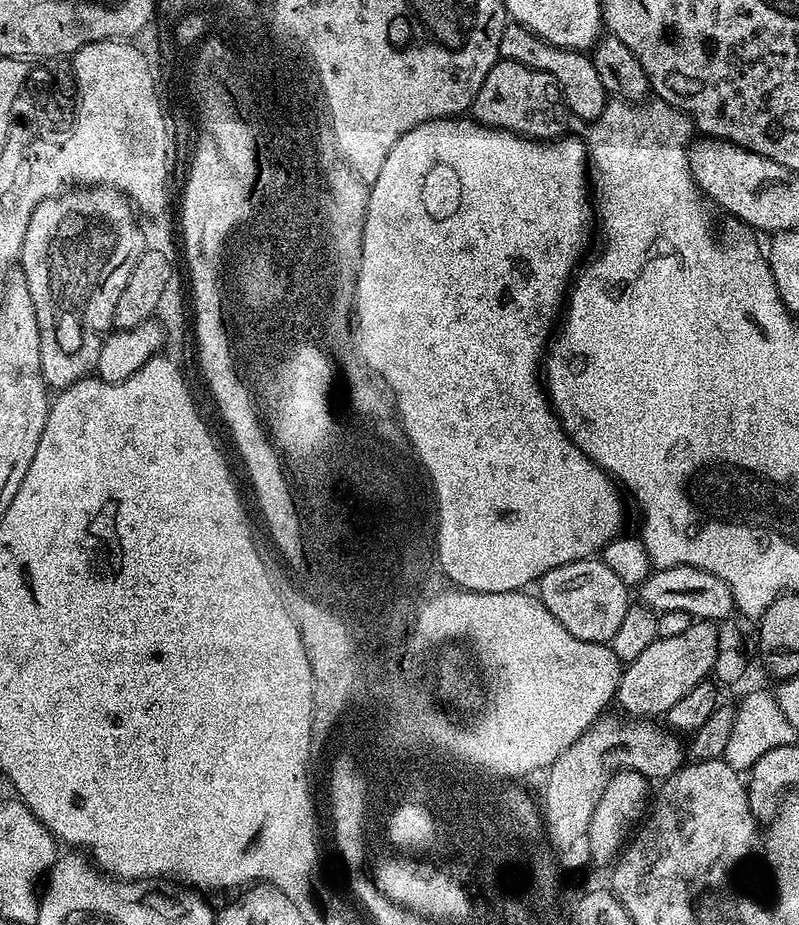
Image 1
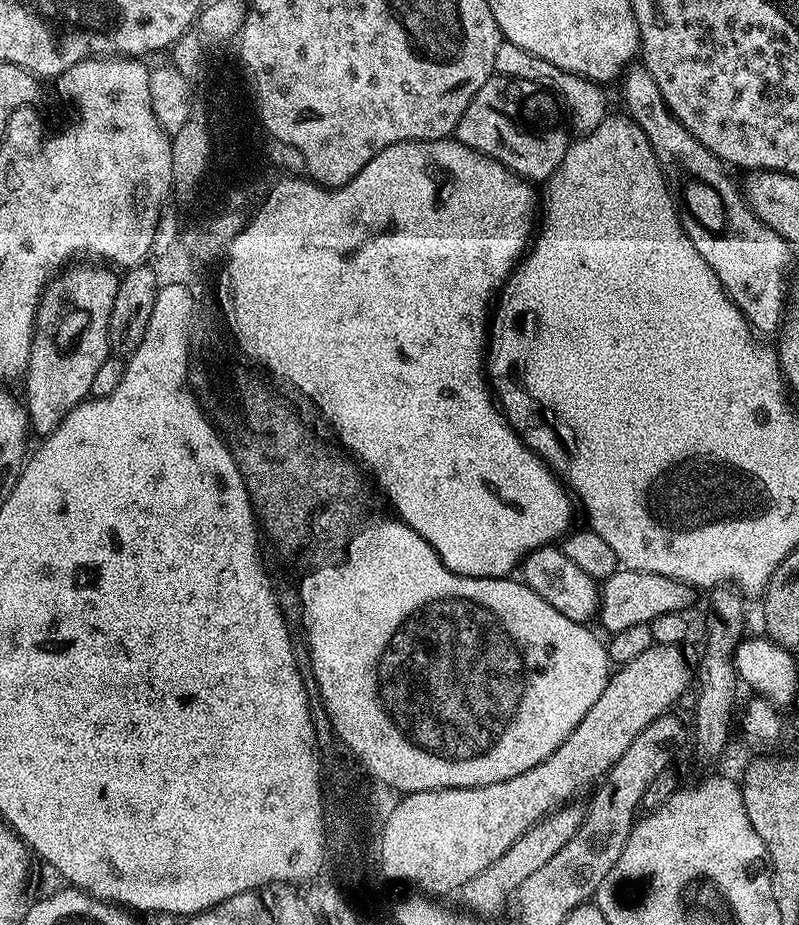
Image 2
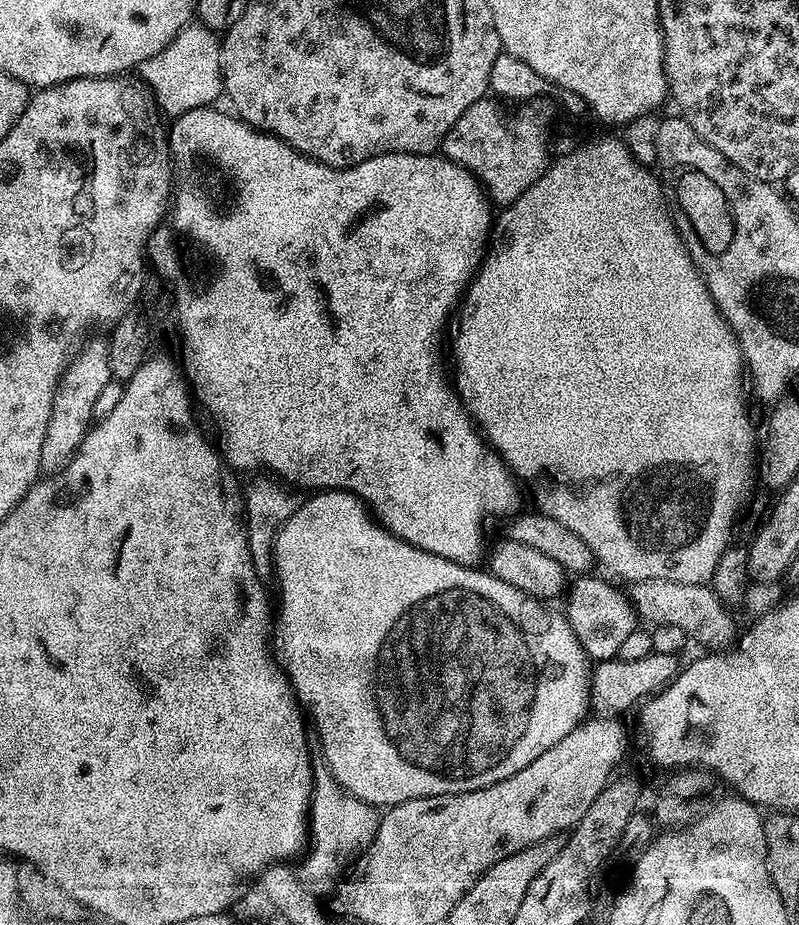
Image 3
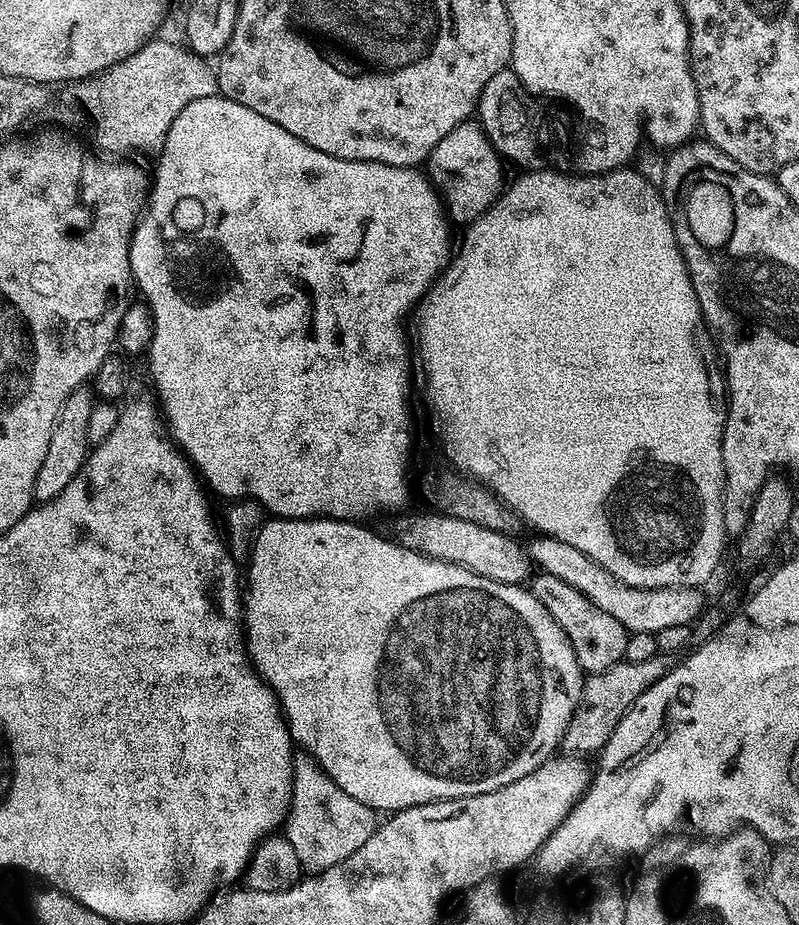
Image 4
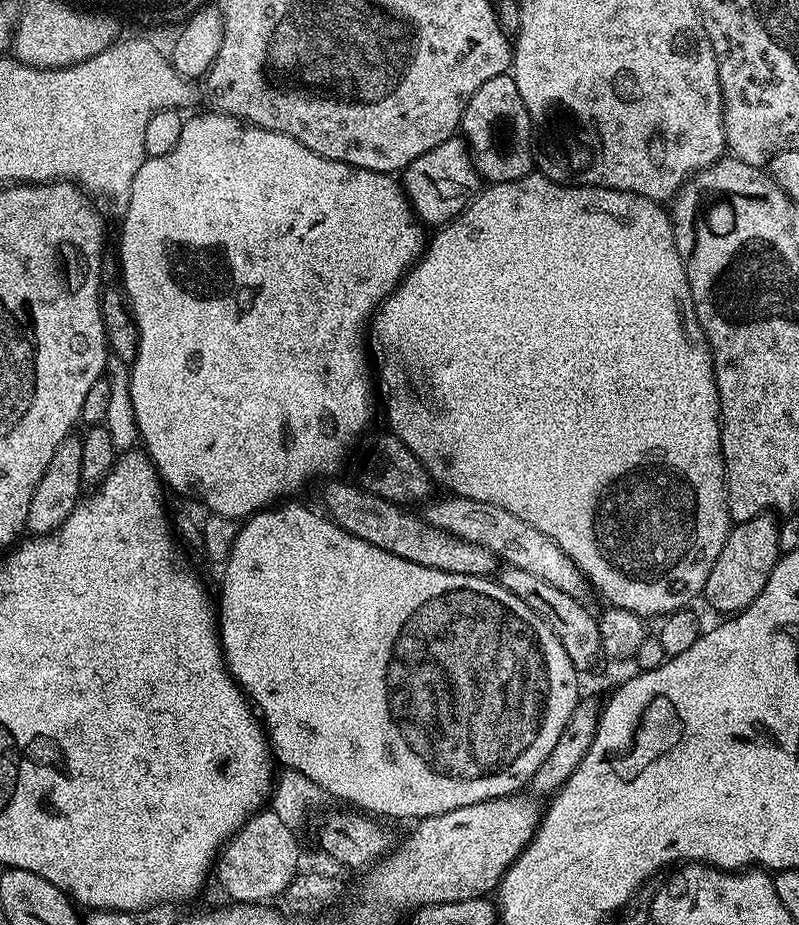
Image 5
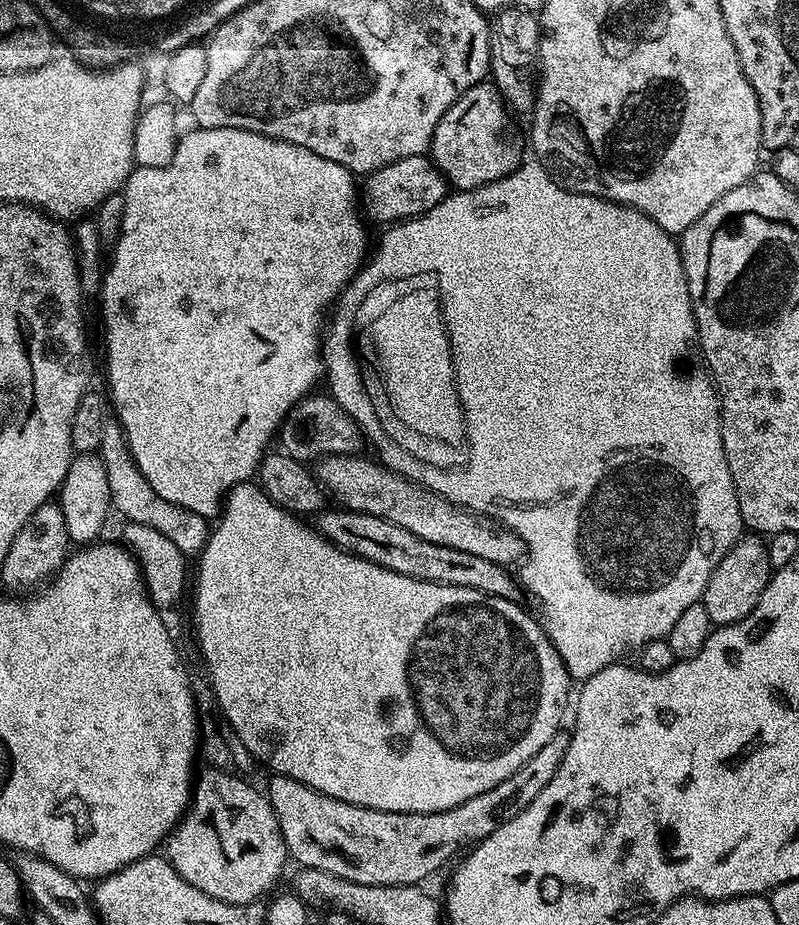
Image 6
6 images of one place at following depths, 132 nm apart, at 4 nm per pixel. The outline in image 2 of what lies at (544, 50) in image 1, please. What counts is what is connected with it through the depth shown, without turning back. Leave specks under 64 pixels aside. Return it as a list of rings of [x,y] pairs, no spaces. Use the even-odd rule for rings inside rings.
[[[501,39],[498,50],[494,54],[492,70],[495,75],[513,76],[519,80],[541,84],[543,88],[551,90],[566,105],[570,113],[571,127],[575,131],[577,128],[577,133],[587,134],[598,130],[598,126],[602,126],[604,117],[609,115],[608,96],[600,89],[603,87],[597,81],[587,80],[578,74],[570,74],[554,66],[554,62],[546,62],[546,58],[538,58],[538,54],[530,54],[530,50],[522,50],[522,46],[514,46],[514,42],[509,40]]]

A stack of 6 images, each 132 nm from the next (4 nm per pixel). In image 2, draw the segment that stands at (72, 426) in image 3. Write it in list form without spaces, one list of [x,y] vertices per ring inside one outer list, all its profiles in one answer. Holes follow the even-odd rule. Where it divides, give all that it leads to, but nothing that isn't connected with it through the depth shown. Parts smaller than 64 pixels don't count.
[[[108,266],[70,267],[63,269],[61,280],[49,279],[36,307],[36,326],[32,330],[32,350],[26,369],[28,382],[24,390],[28,394],[28,422],[31,431],[35,435],[37,432],[40,438],[51,436],[67,412],[89,399],[98,366],[110,359],[108,323],[120,276],[112,273],[113,269]]]

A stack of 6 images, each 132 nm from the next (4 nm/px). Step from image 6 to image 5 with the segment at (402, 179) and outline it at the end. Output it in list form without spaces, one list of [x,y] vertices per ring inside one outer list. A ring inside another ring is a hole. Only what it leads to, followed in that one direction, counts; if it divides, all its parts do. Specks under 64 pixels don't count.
[[[453,138],[434,146],[434,150],[426,150],[422,158],[414,158],[414,162],[407,164],[402,173],[402,187],[417,221],[428,226],[443,226],[459,216],[468,201],[478,195],[482,181],[472,165],[467,143]]]

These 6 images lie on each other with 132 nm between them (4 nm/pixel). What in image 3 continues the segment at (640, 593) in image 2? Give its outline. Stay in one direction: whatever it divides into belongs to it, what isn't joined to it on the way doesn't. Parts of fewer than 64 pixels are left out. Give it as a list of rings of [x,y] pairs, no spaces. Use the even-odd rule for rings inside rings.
[[[596,575],[575,577],[566,592],[568,624],[592,662],[618,657],[618,646],[622,646],[623,640],[638,626],[638,617],[629,593],[625,589],[623,592],[622,589],[615,588],[610,581]]]

